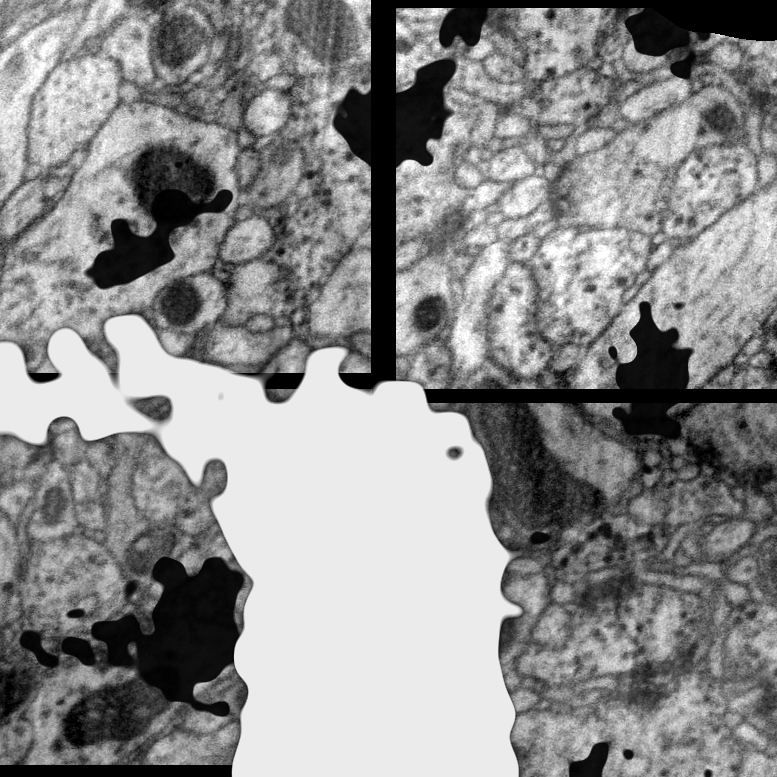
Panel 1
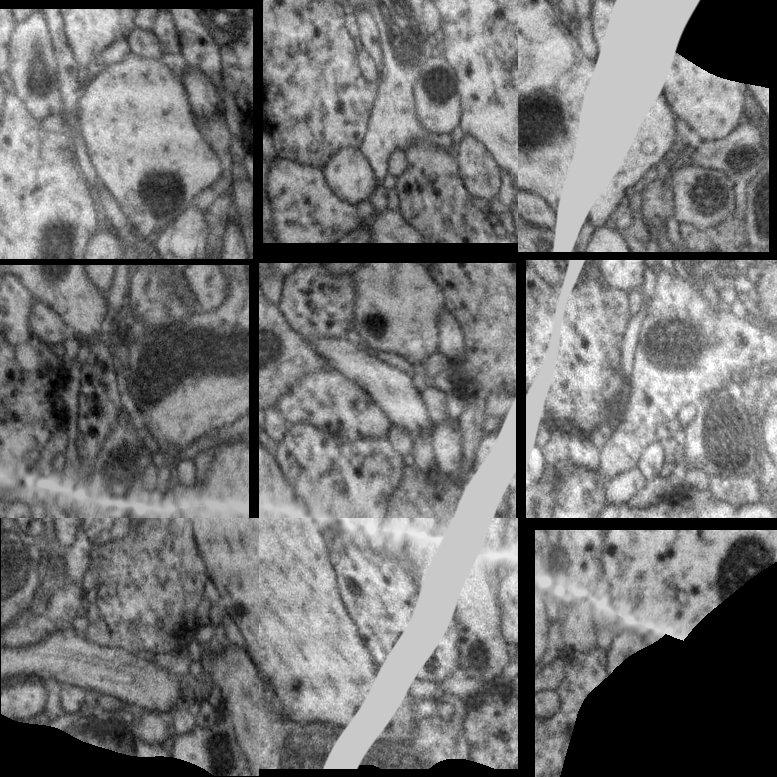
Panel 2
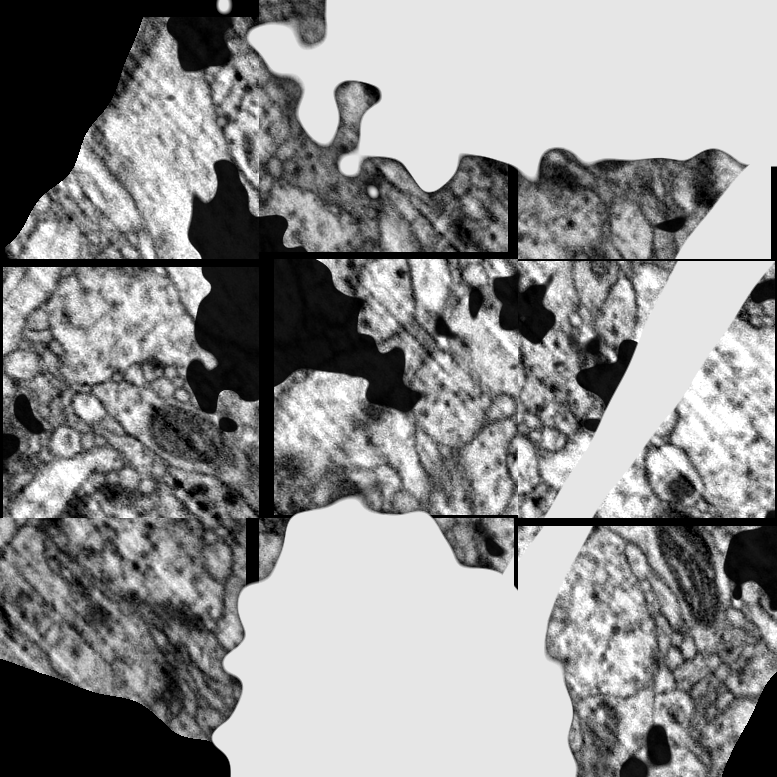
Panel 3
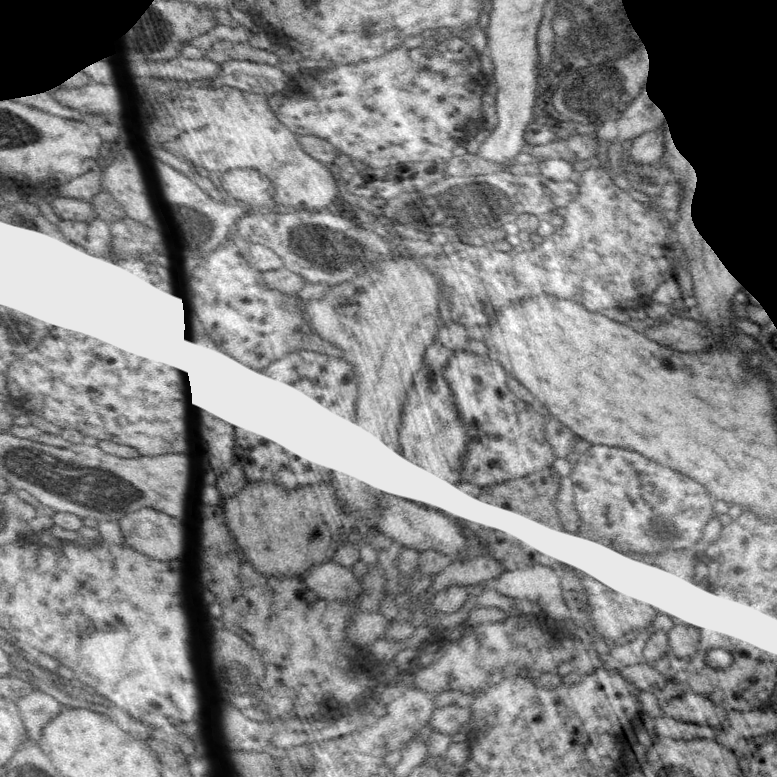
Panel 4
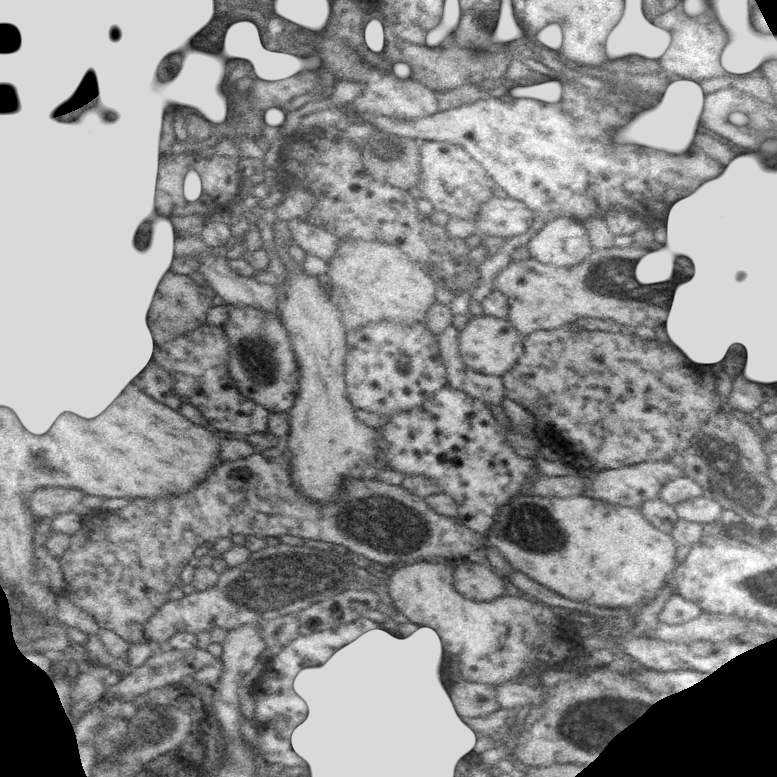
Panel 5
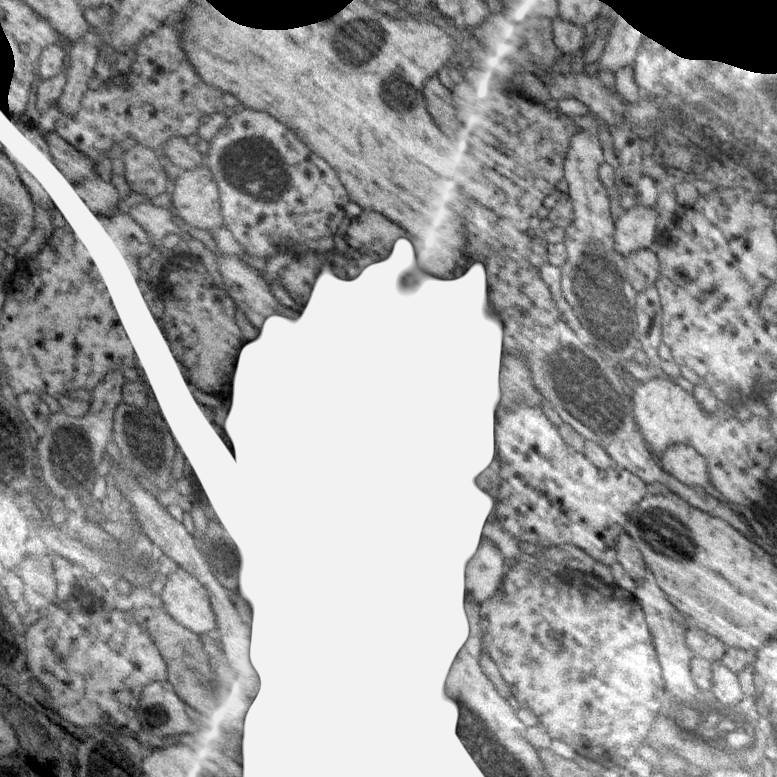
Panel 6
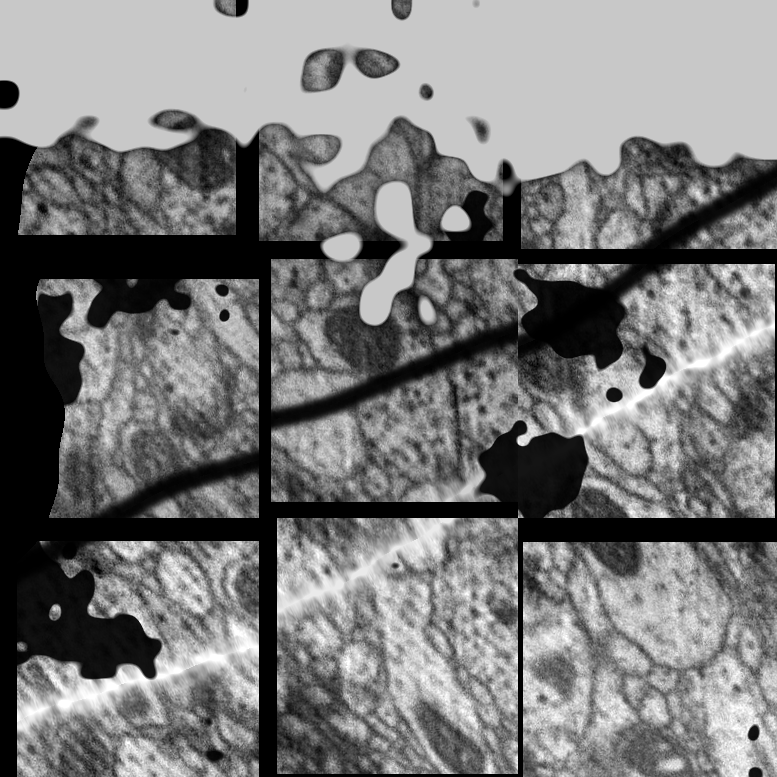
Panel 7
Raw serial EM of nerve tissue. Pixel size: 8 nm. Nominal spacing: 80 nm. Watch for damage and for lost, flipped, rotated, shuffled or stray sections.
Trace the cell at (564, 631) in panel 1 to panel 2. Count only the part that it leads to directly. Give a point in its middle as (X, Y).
(46, 324)

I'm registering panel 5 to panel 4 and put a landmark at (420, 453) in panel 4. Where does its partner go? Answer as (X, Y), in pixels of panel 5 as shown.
(275, 341)

